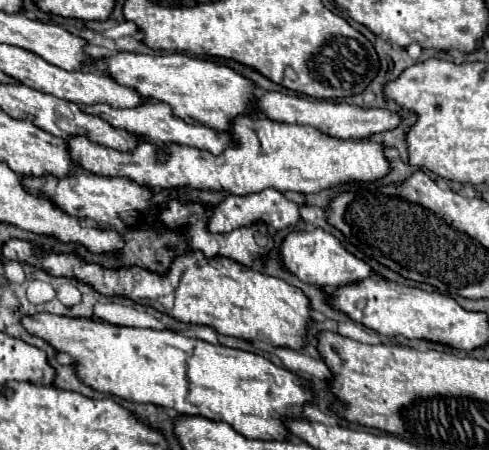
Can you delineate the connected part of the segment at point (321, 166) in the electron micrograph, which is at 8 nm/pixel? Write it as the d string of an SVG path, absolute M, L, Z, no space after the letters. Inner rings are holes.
M240 116L234 120L234 128L230 132L234 140L238 140L238 146L224 150L220 156L212 156L210 152L188 148L188 146L178 146L178 144L164 144L156 146L152 142L142 142L136 150L132 152L118 152L112 148L98 146L84 136L74 136L68 140L70 154L74 162L92 174L98 176L126 176L136 180L142 186L150 188L202 188L202 190L228 190L230 194L246 194L246 192L260 192L264 188L278 188L280 192L292 190L292 192L302 192L302 194L314 194L332 186L340 184L350 184L350 182L376 182L384 178L390 172L390 162L384 154L384 144L374 142L374 140L342 140L328 136L320 132L318 128L312 126L292 126L292 124L280 124L268 118L262 120L250 120L250 116ZM166 150L168 152L168 162L160 164L156 160L158 152Z

